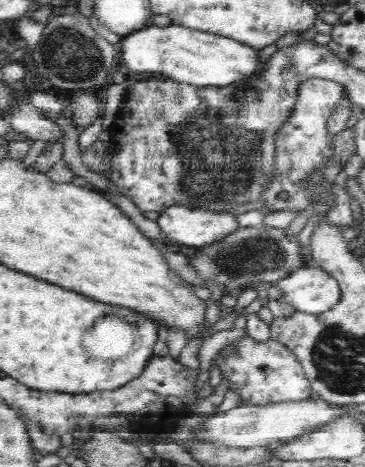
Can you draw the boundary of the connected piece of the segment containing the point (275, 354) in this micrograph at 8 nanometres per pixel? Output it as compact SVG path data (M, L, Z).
M249 336L237 339L238 348L219 364L230 389L235 390L244 403L262 405L275 404L286 400L302 399L311 394L309 380L305 376L303 365L296 356L280 342L255 342Z

